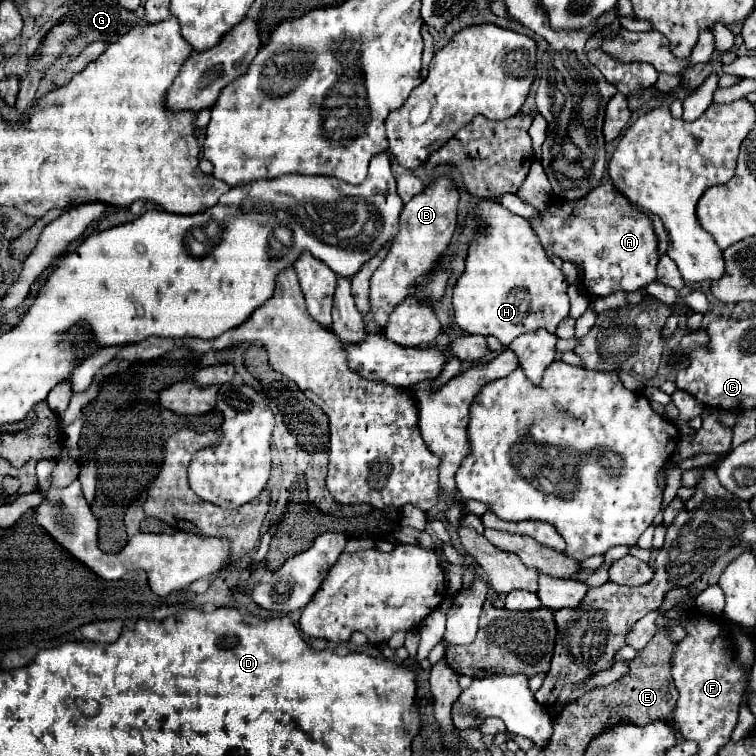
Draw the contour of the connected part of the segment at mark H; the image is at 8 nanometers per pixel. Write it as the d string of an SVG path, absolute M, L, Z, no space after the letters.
M482 201L478 217L486 221L486 233L470 245L466 271L454 289L454 321L470 335L492 335L508 347L518 335L536 329L556 331L558 323L568 317L568 281L562 271L548 259L538 237L524 217L510 213L494 201Z

